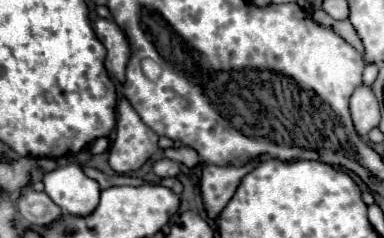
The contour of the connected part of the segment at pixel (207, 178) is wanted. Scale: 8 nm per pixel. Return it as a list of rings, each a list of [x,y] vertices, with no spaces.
[[[254,159],[242,167],[208,167],[204,165],[204,171],[202,171],[202,183],[200,183],[200,189],[202,189],[202,199],[204,199],[204,205],[206,205],[206,211],[210,217],[216,217],[220,215],[220,211],[224,209],[224,205],[232,199],[232,195],[236,193],[242,177],[252,171],[256,165],[258,165],[260,159]]]

